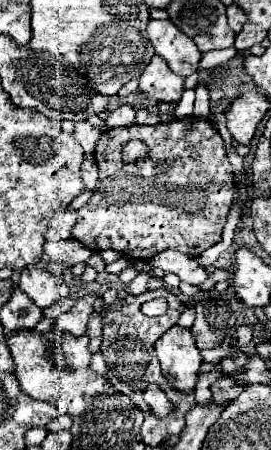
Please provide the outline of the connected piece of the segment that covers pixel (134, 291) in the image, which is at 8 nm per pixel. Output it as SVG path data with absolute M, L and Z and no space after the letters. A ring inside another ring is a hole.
M149 273L147 274L144 274L143 275L139 275L139 279L134 279L132 282L131 282L131 286L129 286L129 289L131 289L131 294L136 296L136 295L139 295L141 293L143 293L144 291L147 290L147 284L150 280L150 277L151 279L156 279L156 277L150 275ZM143 276L143 281L142 278Z

